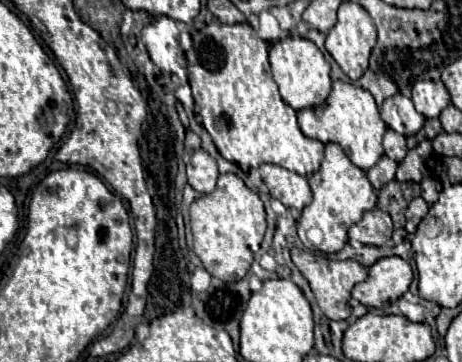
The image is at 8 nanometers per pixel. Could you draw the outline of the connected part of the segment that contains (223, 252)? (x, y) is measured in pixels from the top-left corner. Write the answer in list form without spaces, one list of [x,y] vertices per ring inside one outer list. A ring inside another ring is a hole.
[[[221,174],[217,188],[211,194],[199,196],[191,204],[189,214],[195,238],[193,250],[203,262],[203,268],[223,282],[237,282],[243,278],[249,272],[254,254],[260,249],[267,230],[266,212],[261,198],[251,192],[239,176]]]

